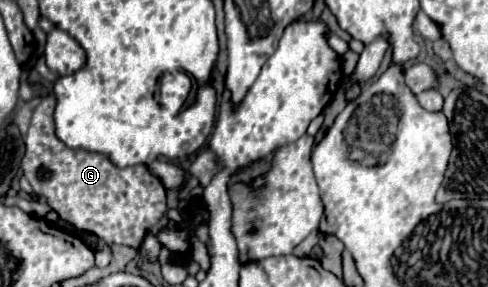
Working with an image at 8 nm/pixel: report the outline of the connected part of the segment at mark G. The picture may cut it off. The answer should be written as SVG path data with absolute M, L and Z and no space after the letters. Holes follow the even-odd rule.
M46 96L46 98L42 98L42 102L34 110L34 116L32 116L32 122L30 122L30 130L28 130L26 140L24 140L26 154L24 154L24 160L20 164L24 176L32 184L34 192L38 196L44 196L48 200L48 204L60 214L60 218L68 220L78 230L92 232L98 238L102 238L104 242L108 242L108 244L126 244L126 246L140 248L142 238L148 232L152 232L168 212L166 190L164 190L162 182L156 176L152 176L150 170L144 164L120 170L102 154L90 154L86 150L72 150L72 148L64 146L54 134L54 118L52 118L54 106L56 106L56 100L52 96ZM38 168L48 168L54 176L50 180L40 180L38 174L36 174Z

